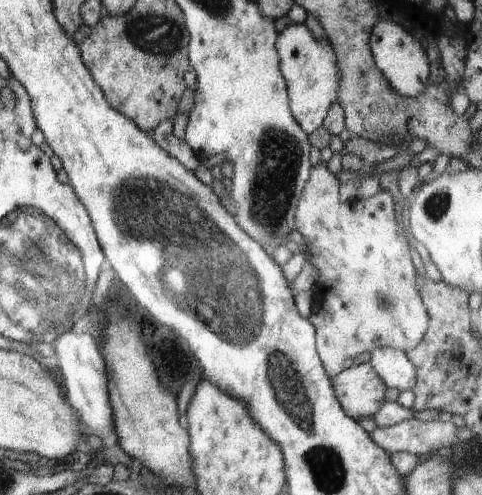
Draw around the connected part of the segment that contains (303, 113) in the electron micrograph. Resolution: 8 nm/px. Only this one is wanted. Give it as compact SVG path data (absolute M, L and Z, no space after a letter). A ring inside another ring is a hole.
M292 22L278 33L276 42L280 72L288 91L290 112L309 136L323 126L327 112L337 102L339 91L336 56L322 56L322 39L326 39L326 36L314 36L305 23Z

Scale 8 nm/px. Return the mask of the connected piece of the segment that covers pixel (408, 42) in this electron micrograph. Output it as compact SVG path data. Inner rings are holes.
M385 21L374 28L369 40L369 50L374 54L376 68L384 74L392 90L402 98L414 99L420 96L429 84L430 65L429 58L421 42L409 30L401 25Z

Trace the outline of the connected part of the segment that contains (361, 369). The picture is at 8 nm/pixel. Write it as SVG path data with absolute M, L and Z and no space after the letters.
M371 362L352 365L333 376L331 383L344 414L355 421L373 418L386 400L387 385Z

